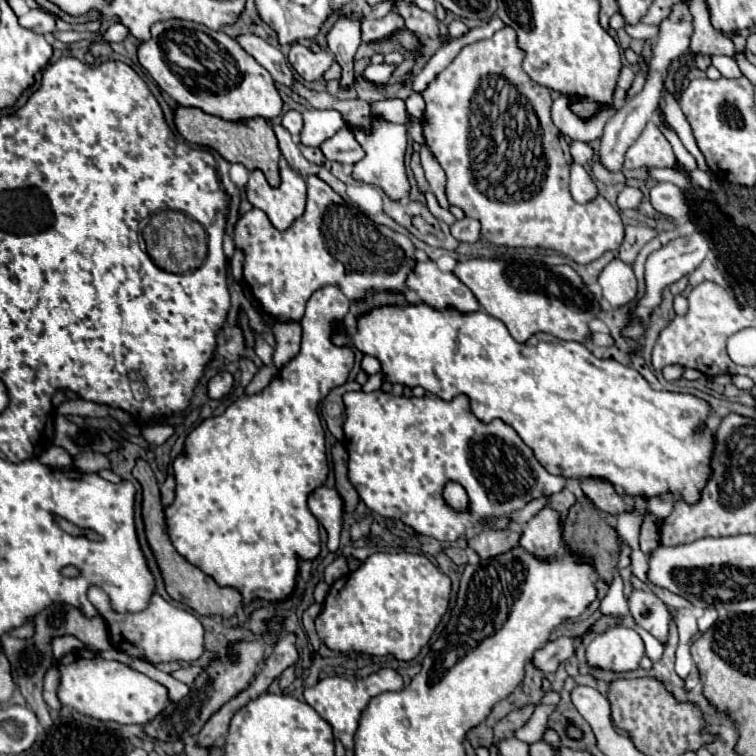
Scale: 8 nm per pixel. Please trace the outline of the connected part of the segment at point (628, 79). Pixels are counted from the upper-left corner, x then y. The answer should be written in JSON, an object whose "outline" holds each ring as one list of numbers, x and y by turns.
{"outline":[[625,65,625,67,621,69,621,75,619,75,619,81,617,81,617,85,619,85,621,89,629,91,629,87,631,87,633,79,635,79,635,73,633,73,633,69,631,69,629,65]]}

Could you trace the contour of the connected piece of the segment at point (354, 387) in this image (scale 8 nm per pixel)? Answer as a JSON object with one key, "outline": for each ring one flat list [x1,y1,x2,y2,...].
{"outline":[[347,381,345,385,335,387,327,395,327,399,321,403,323,419,325,419,328,430,335,435,337,441,343,441,343,431,341,429,343,429,343,411,345,411,345,407,343,407,341,397,347,391,359,391,359,389,361,389,361,385,357,381]]}

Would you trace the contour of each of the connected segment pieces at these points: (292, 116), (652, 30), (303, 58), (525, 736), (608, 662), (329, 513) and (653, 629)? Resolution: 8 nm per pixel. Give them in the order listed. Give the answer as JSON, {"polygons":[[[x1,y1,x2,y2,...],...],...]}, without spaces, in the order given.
{"polygons":[[[287,111,283,115,283,127,291,133,291,135,299,135,301,133,301,125,303,125,303,119,299,115,299,111]],[[639,23,639,25,625,25,627,33,635,39,643,39,643,41,655,41,657,35,659,35,659,27,657,25,645,25,645,23]],[[293,43,289,51,289,63,305,81,319,81,323,79,323,73,331,67,333,55,327,49,321,49,319,53,313,53,311,49]],[[547,693,545,699,541,701,541,705,535,707,535,713,531,715,529,723,523,727,523,729,517,729,513,731,513,737,517,737,519,741,531,745,535,741,539,741,543,737,543,731,545,731,545,723,547,723,547,715,553,711,555,703,559,701,559,695,557,693]],[[613,627,603,635,597,635,585,651,587,665,615,673,635,671,643,655,645,647,641,637,629,627]],[[319,487,309,495,309,509,327,529,327,549,335,553,339,549,339,533,343,527,343,499,339,499,339,493,335,489]],[[637,589,631,591,627,603,635,623,647,629,655,639,659,639,661,645,665,645,669,637,669,623,673,621,673,615,669,613,667,605,663,605,663,601,655,593]]]}

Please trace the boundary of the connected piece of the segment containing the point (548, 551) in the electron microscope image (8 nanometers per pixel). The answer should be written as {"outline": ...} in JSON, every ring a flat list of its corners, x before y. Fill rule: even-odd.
{"outline":[[551,507,539,511,525,527,521,535,521,547,531,551,537,559,553,559,563,555,561,531,559,531,559,513]]}

